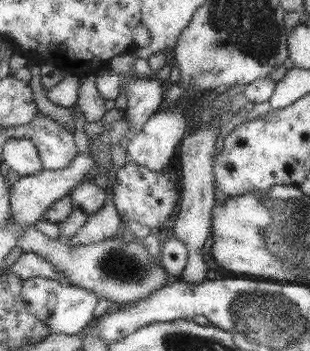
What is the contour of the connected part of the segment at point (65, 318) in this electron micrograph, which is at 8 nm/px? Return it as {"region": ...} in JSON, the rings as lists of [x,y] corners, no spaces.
{"region":[[[35,277],[25,280],[25,296],[32,313],[38,314],[52,326],[53,333],[78,335],[96,319],[96,307],[100,303],[96,290],[86,289],[77,285],[67,285],[56,279]]]}

